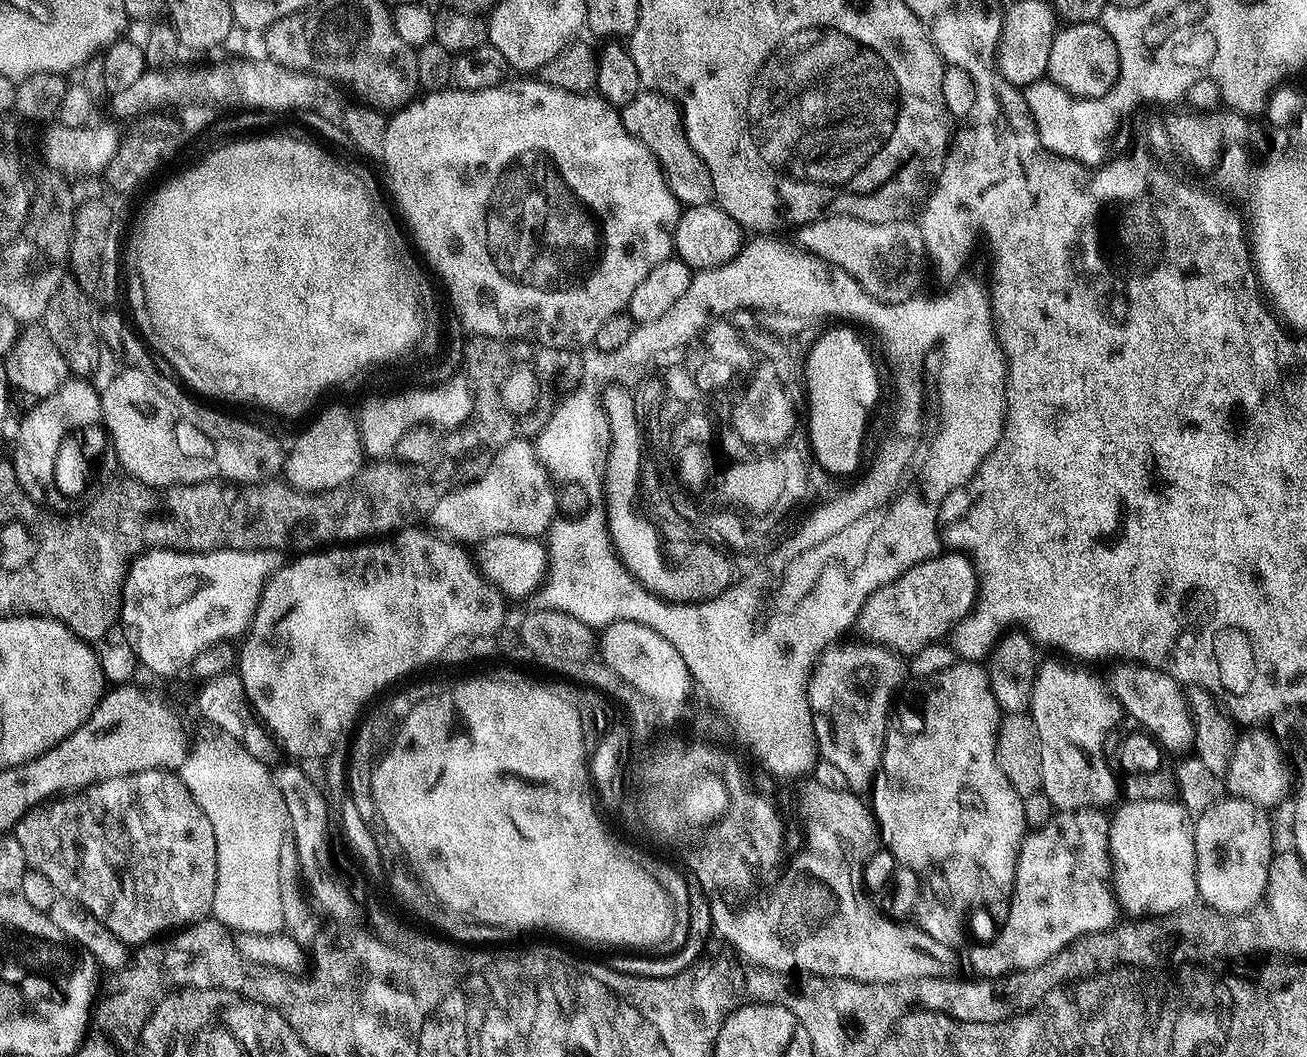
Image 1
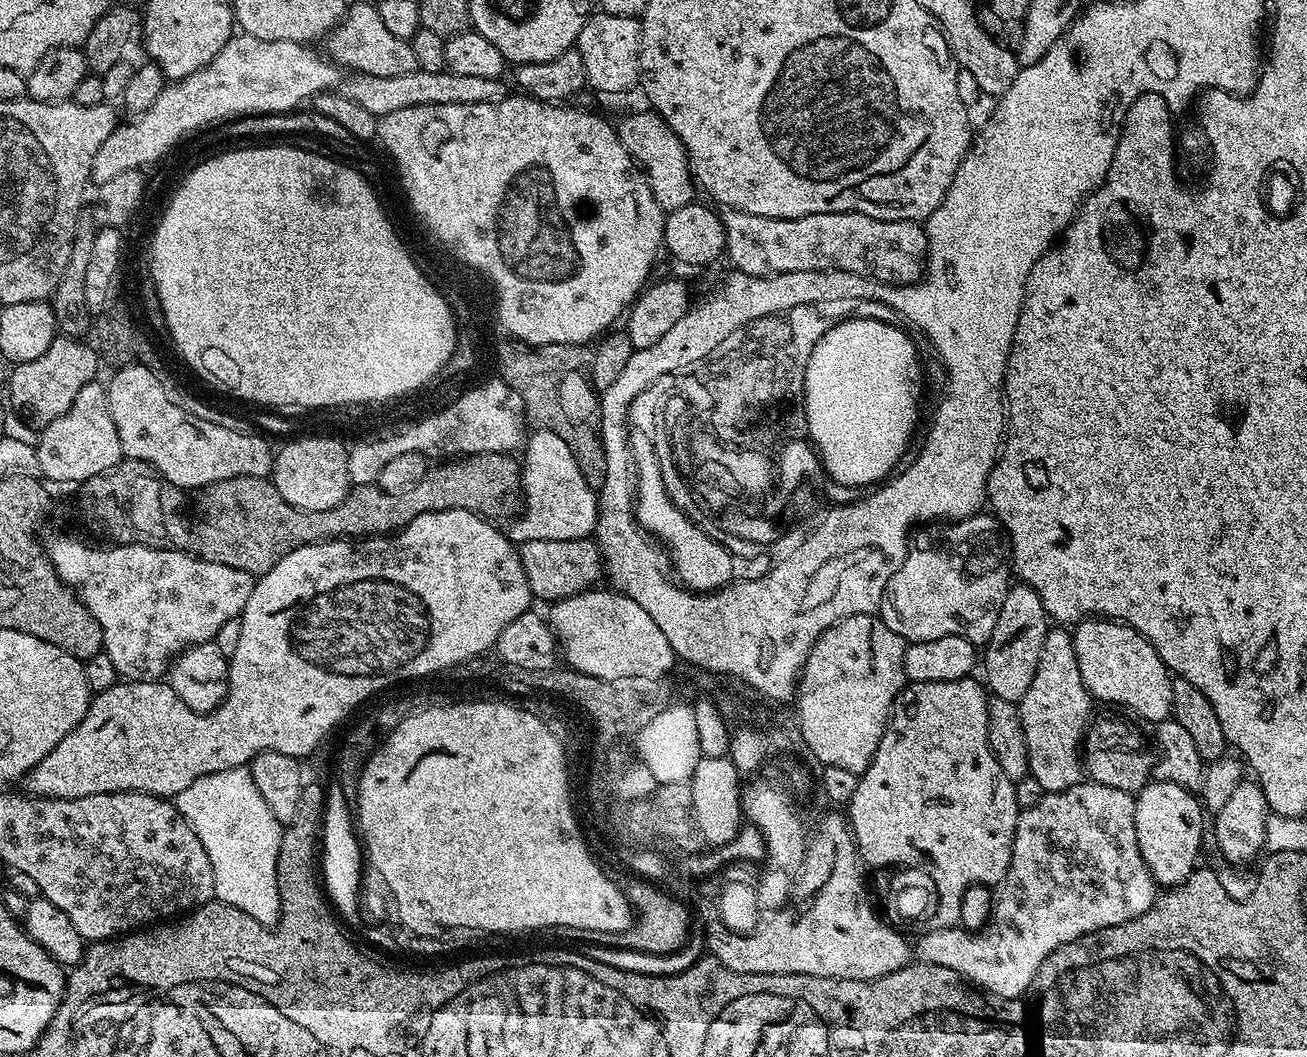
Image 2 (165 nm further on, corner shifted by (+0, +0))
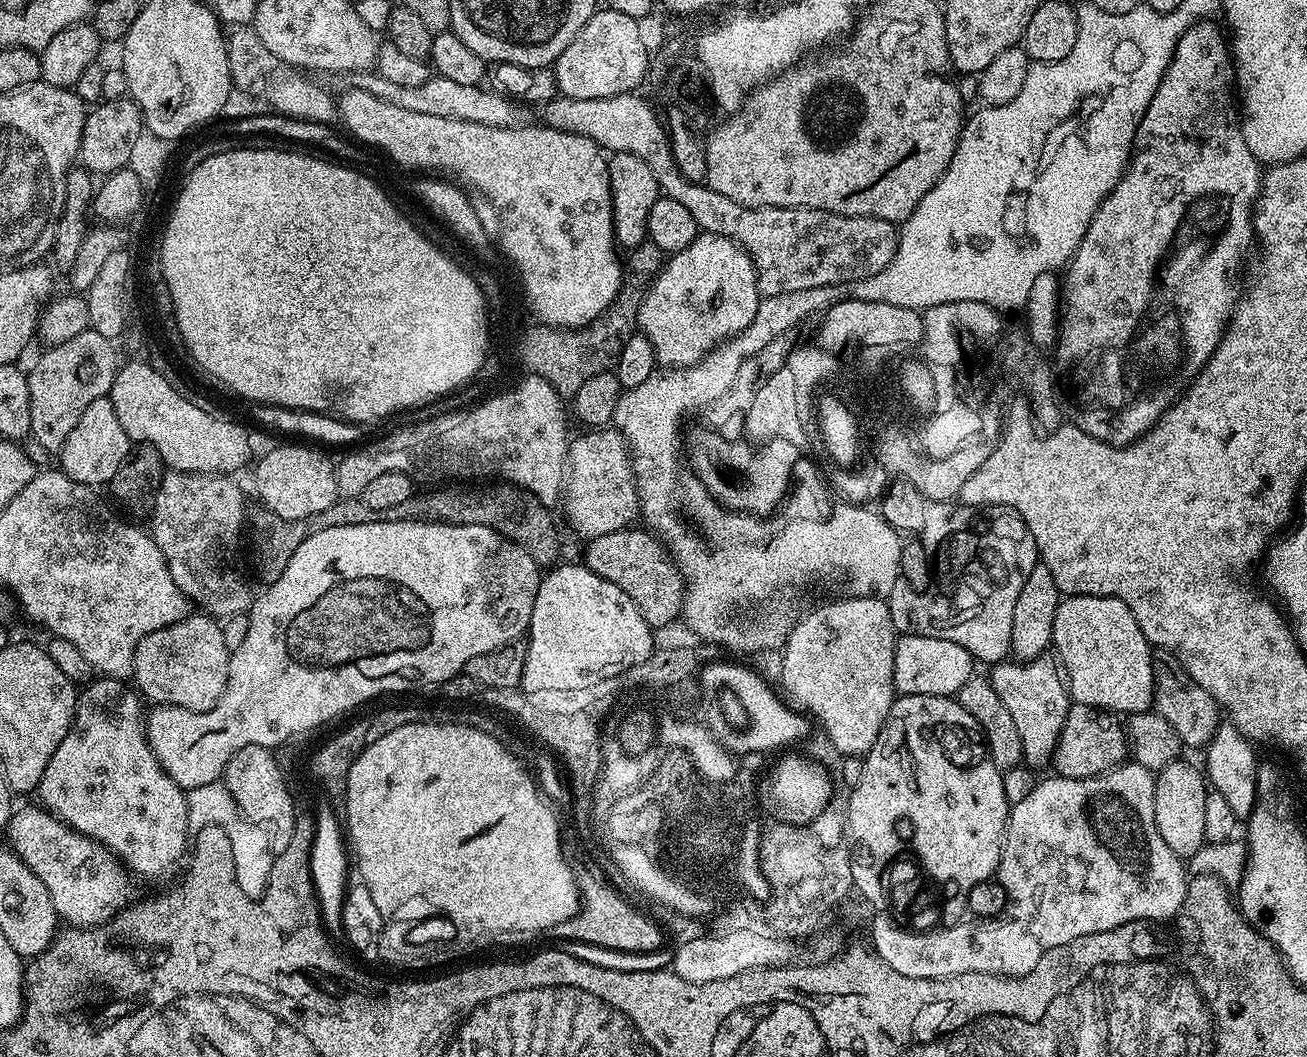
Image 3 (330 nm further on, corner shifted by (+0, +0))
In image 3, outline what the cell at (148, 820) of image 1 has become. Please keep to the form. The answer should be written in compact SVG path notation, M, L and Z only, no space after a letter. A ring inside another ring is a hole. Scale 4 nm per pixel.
M17 807L13 811L6 829L7 843L44 883L57 917L74 928L93 928L96 924L104 924L121 908L127 908L133 881L117 856L96 840L61 822L47 808L35 807Z

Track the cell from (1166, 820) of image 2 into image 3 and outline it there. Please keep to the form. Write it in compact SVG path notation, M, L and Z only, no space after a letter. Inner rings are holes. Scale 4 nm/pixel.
M1181 758L1170 762L1170 766L1155 773L1154 790L1154 822L1158 826L1158 834L1162 834L1166 846L1181 858L1189 858L1206 843L1206 798L1210 791L1205 773L1187 764L1186 760Z

